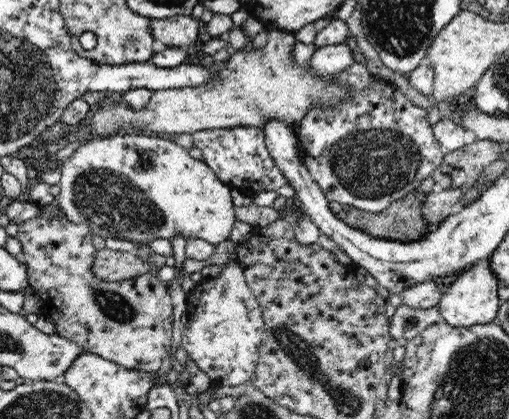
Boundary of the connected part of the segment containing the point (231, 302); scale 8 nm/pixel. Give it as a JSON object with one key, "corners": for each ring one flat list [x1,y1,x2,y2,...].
{"corners":[[230,261,223,267,216,279,205,279,192,294,188,309,192,319,182,331,181,347,200,368,200,373,208,374,213,383,236,387,251,379,260,360,264,311,250,290,239,264]]}

